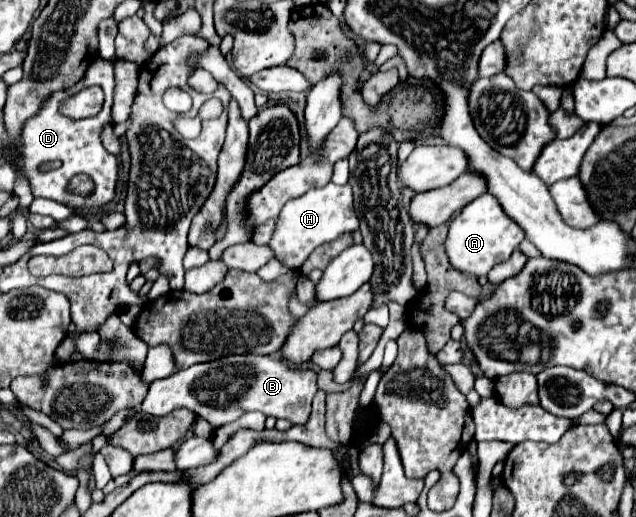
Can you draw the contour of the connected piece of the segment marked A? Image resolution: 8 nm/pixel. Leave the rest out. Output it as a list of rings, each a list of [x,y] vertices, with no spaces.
[[[484,194],[472,200],[468,206],[464,206],[458,218],[450,224],[450,232],[446,238],[446,254],[454,268],[474,276],[486,276],[492,266],[510,258],[514,248],[518,248],[522,240],[522,228],[512,218],[508,218],[496,196]]]

